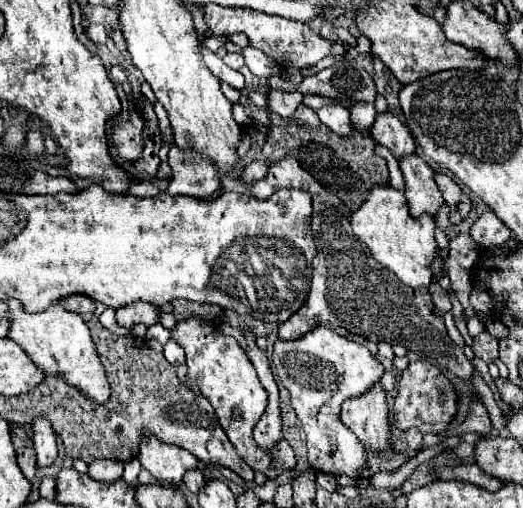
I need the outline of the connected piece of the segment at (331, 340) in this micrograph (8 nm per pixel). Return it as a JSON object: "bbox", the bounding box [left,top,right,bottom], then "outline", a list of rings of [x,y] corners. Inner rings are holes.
{"bbox":[273,325,385,479],"outline":[[[321,325],[297,341],[279,339],[275,343],[273,363],[281,383],[291,393],[291,405],[307,435],[309,467],[321,473],[359,479],[360,469],[366,465],[366,452],[356,435],[339,419],[339,411],[343,401],[367,393],[381,381],[385,373],[383,363],[365,345]]]}

